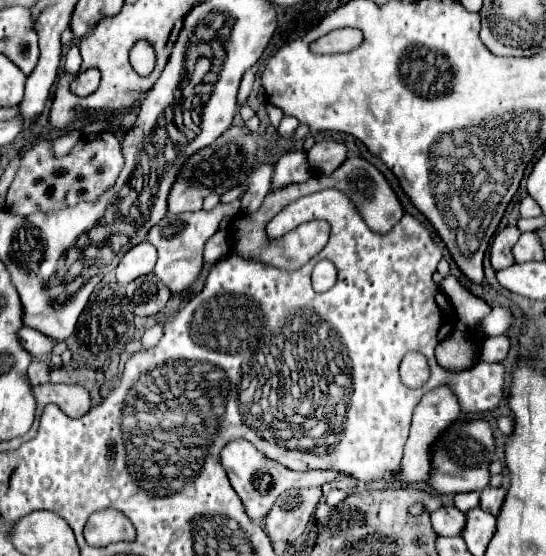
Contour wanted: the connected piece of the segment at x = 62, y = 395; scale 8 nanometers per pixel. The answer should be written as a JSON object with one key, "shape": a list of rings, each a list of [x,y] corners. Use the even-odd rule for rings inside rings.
{"shape":[[[41,384],[35,386],[33,396],[37,400],[37,412],[35,416],[41,416],[41,410],[53,402],[57,404],[69,418],[79,418],[89,412],[91,408],[91,396],[81,386],[67,386],[67,384]]]}

